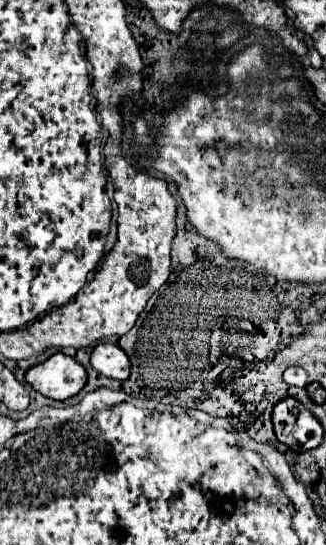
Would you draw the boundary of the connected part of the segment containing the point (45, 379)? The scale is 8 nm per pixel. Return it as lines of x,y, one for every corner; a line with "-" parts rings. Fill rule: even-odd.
55,353
31,367
25,373
25,379
35,391
59,401
77,395
87,381
85,369
73,357
63,353

